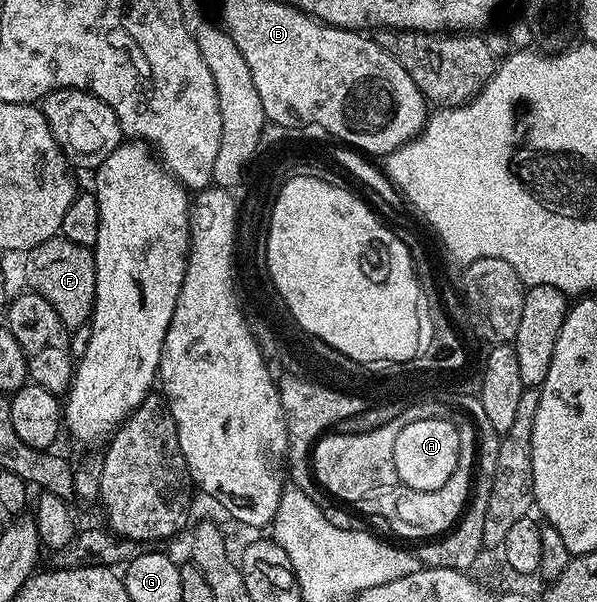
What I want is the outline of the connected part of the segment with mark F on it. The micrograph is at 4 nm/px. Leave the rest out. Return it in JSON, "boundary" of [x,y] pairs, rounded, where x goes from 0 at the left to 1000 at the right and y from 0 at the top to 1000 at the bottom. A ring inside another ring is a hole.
{"boundary":[[[94,390],[50,414],[44,427],[50,485],[67,487],[75,497],[82,497],[89,517],[95,517],[112,548],[124,550],[129,543],[147,538],[159,513],[162,457],[157,419],[147,409],[131,407]]]}

